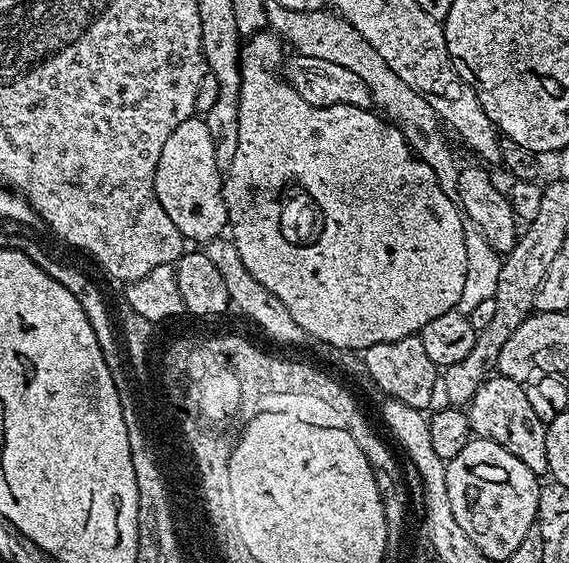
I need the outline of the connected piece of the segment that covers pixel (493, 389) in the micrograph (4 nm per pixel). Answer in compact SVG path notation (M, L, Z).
M500 376L486 378L479 392L475 392L475 396L469 402L467 413L476 437L490 438L495 444L507 448L511 456L519 456L519 460L523 460L523 464L527 464L527 468L531 468L531 472L538 476L549 474L545 435L547 423L539 420L539 416L535 416L522 383Z

